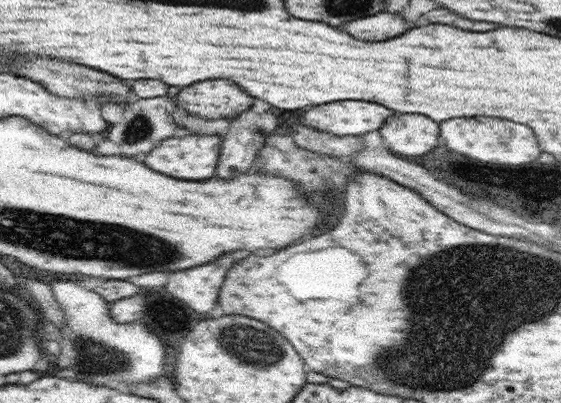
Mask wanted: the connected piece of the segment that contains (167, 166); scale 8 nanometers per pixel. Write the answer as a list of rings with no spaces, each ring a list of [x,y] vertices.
[[[186,135],[186,137],[170,137],[160,142],[160,147],[152,149],[152,153],[147,154],[144,163],[164,175],[178,177],[178,179],[188,179],[188,181],[198,181],[204,177],[214,177],[218,157],[220,157],[221,137],[216,135]]]

